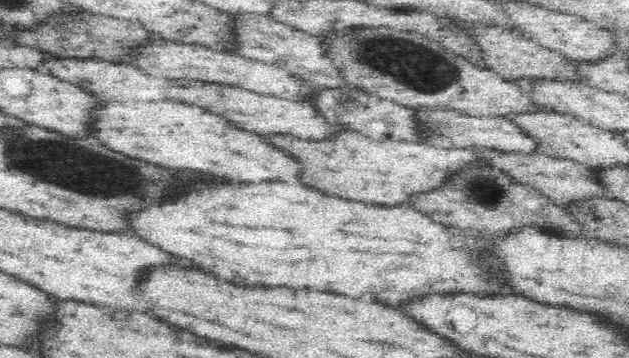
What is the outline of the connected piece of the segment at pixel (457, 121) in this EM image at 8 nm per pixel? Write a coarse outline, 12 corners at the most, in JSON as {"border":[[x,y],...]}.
{"border":[[415,108],[425,143],[535,155],[539,138],[503,117]]}

